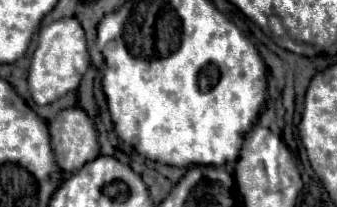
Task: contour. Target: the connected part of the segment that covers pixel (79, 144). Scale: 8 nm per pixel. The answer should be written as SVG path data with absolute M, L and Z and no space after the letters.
M79 106L61 110L57 118L49 122L49 132L55 160L65 172L75 172L99 156L95 126Z

